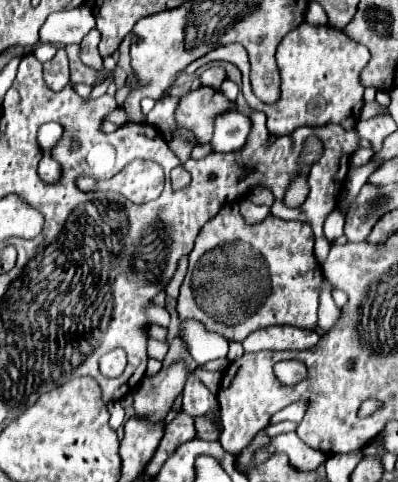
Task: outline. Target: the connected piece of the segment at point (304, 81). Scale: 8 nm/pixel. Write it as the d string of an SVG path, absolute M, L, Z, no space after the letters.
M301 23L293 31L289 31L277 47L277 65L281 71L281 99L275 105L267 105L255 97L251 89L251 65L243 45L231 43L225 47L217 47L191 63L183 73L191 75L201 65L213 61L235 63L243 73L243 96L249 105L267 115L269 133L281 137L289 135L299 127L323 127L329 123L341 125L343 129L355 129L359 123L361 107L363 107L363 85L359 83L359 73L369 59L369 51L365 45L353 41L343 31L333 27L313 27L309 23Z

